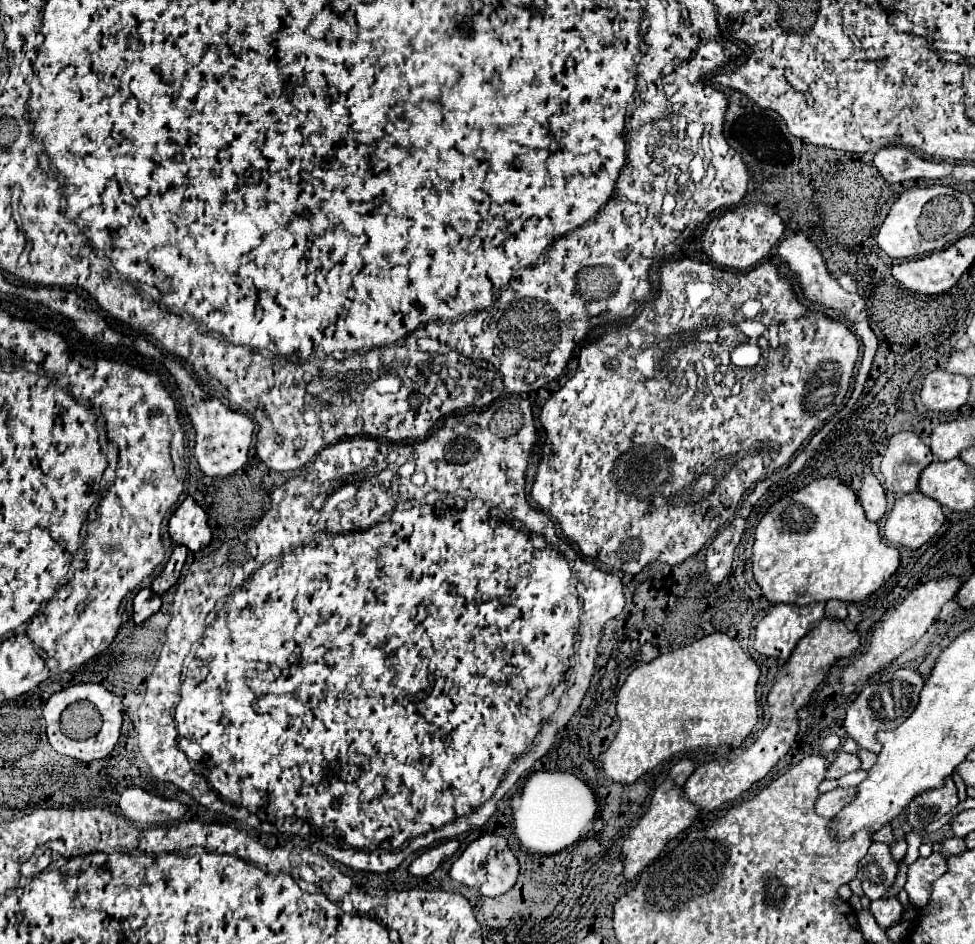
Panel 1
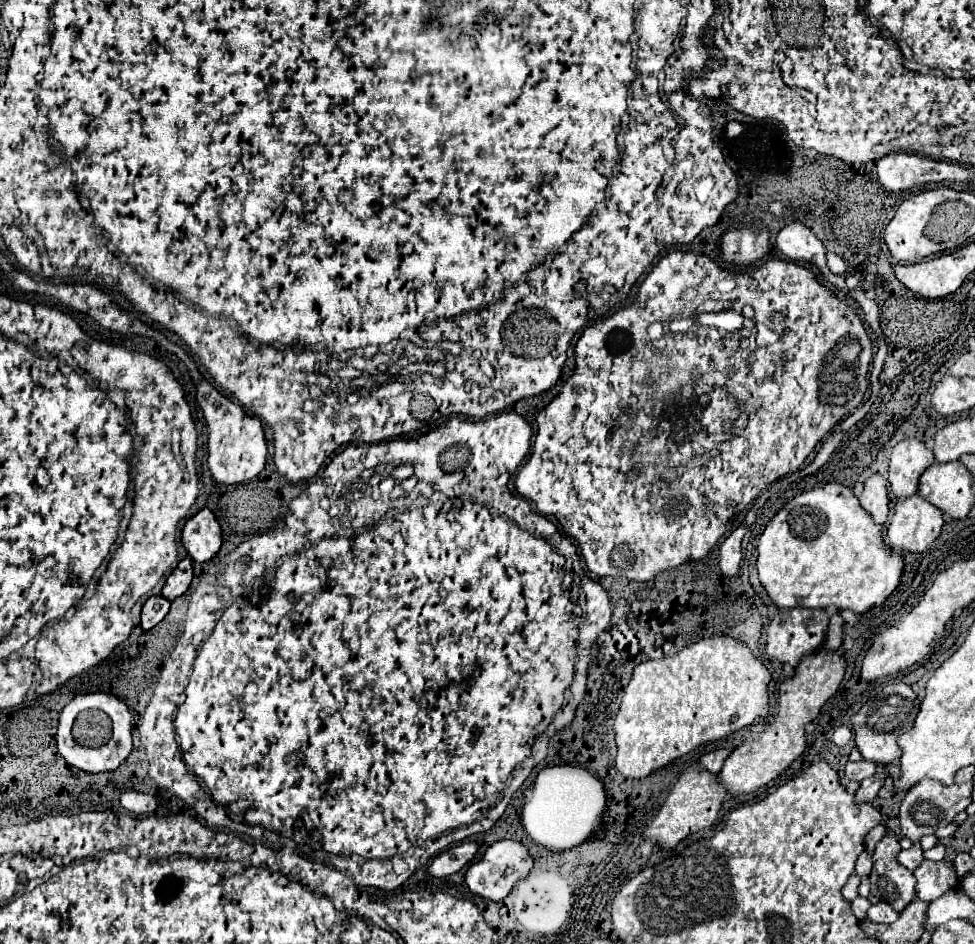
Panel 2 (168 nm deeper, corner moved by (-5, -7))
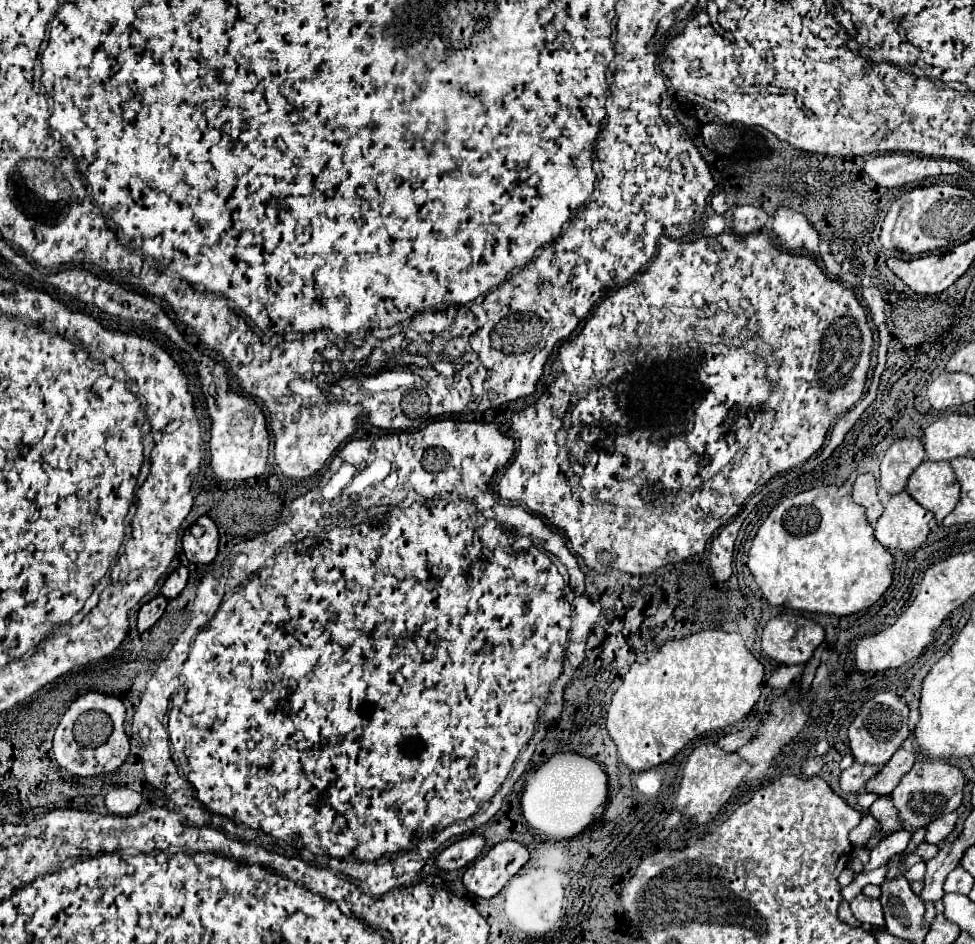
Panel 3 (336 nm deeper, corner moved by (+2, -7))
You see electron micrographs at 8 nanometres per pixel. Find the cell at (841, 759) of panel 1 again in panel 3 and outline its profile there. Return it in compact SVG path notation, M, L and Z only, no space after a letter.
M854 762L850 768L842 770L840 774L840 786L842 786L842 792L848 792L848 794L856 794L858 790L864 788L864 784L878 774L880 768L876 766L870 766L870 764L858 764Z

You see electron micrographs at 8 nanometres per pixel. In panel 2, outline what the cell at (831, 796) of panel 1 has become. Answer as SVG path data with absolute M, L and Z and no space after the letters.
M879 770L875 776L863 780L861 786L859 786L859 790L857 790L857 794L855 794L857 802L871 802L871 800L875 800L879 788L881 788L883 782L885 782L885 778L887 778L887 772Z

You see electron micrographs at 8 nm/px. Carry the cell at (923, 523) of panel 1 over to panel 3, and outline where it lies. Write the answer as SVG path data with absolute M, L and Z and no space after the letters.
M900 492L886 502L884 514L874 526L874 536L888 550L908 552L924 544L932 518L932 512L924 510L908 492Z

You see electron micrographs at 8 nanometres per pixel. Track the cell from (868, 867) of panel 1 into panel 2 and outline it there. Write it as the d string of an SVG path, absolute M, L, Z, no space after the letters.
M887 830L885 836L877 842L873 852L873 872L871 880L871 894L885 900L901 912L915 896L915 876L903 868L895 856L899 854L901 846L893 830Z

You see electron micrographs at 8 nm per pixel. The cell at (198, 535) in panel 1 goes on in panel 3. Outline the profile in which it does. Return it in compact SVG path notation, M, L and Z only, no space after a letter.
M200 516L196 524L204 526L204 534L200 538L194 538L190 530L186 530L182 536L184 554L194 564L210 564L218 552L218 528L208 516Z

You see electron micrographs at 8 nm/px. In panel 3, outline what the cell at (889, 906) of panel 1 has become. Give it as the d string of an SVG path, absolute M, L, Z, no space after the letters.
M856 896L850 902L850 908L854 912L854 916L864 922L864 924L876 924L876 926L884 926L883 908L879 899L870 899L866 896Z

